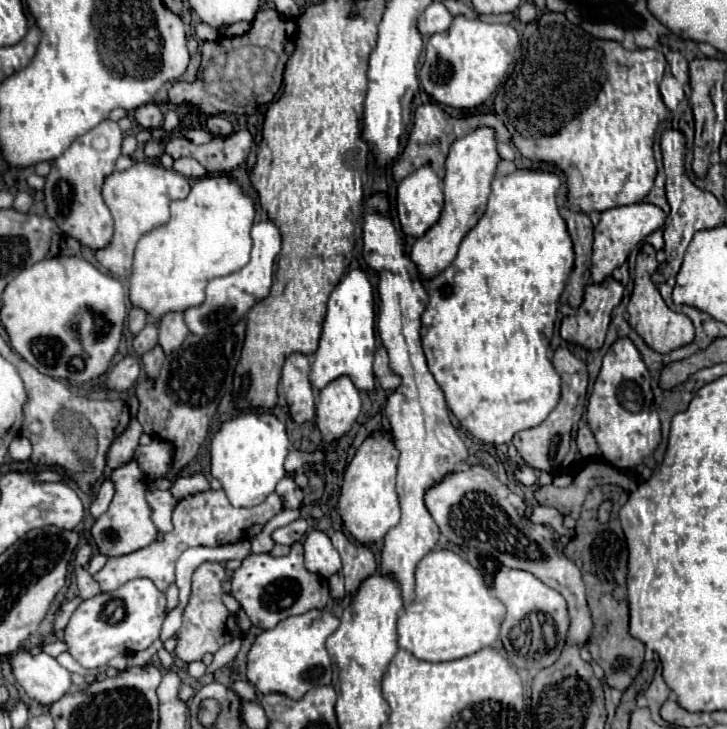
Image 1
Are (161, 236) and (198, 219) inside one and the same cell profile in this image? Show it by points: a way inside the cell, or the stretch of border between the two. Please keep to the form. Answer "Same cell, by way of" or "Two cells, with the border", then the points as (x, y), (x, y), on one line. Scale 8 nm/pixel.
Same cell, by way of (179, 232)

